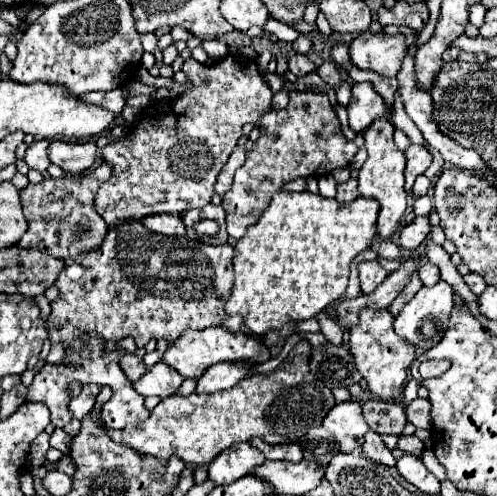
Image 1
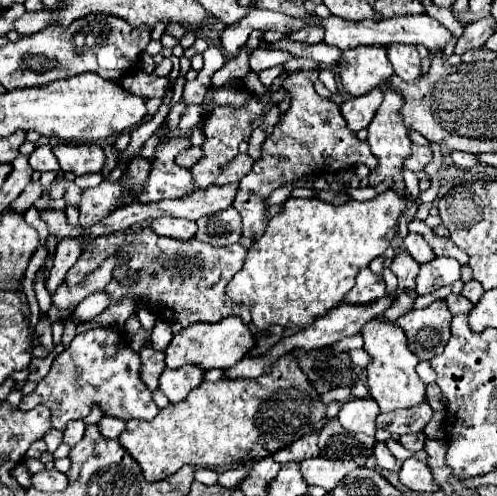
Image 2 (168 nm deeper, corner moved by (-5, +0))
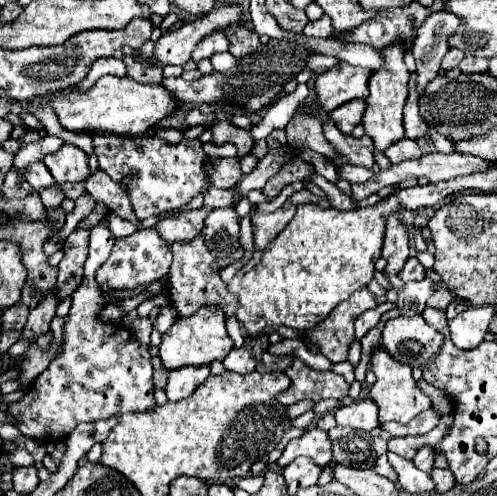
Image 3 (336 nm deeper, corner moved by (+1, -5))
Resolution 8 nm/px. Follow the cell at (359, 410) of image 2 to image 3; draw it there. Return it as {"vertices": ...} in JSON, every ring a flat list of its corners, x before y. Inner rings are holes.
{"vertices":[[356,400,350,406,342,406,334,412,338,426,350,426,354,430,370,432,378,422,378,408,372,400]]}

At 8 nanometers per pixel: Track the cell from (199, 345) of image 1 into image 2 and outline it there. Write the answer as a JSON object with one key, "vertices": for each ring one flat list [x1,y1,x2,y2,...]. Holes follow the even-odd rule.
{"vertices":[[240,317,224,319,222,323,198,323,182,329,178,335,172,337,170,345,166,347,166,367,178,369,184,365,196,365,202,369,228,369,234,367,242,357,246,357,256,347,256,339,250,329,242,323]]}

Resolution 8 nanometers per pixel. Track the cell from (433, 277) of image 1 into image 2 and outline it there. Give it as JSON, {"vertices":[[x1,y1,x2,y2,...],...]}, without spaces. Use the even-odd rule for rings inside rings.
{"vertices":[[436,257,420,265,420,273,416,279,416,291,418,295,426,295,444,285,454,283,456,279,460,279,460,263,450,257]]}

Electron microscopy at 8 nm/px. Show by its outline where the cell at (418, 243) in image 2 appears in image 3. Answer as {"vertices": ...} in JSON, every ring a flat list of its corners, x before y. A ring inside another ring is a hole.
{"vertices":[[410,258,404,268,398,272,400,280,402,282,410,282,410,280,422,280,424,278,424,266,416,260,416,258]]}

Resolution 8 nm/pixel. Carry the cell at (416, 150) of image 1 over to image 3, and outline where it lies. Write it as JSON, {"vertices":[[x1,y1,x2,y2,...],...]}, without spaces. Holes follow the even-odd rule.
{"vertices":[[402,138,402,140,398,140,398,142,394,142,392,146,388,146,386,150,384,150,384,154,388,156,388,160,392,162,392,164,400,164,402,160,410,160,410,158,420,158,420,146,414,142,414,140,410,140,410,138]]}

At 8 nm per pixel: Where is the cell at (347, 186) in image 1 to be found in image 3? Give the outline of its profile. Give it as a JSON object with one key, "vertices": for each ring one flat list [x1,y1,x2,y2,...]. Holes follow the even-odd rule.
{"vertices":[[300,190,300,192,296,192,294,196,290,196,280,210,276,210,276,212,272,212,272,214,260,214,260,212,256,212,256,214,252,216,254,250,264,250,266,244,268,244,270,240,274,240,274,236,292,220,294,210,296,210,296,206,298,206,300,202,316,202,316,204,320,204,320,206,330,206,328,200,320,200,320,198,312,196,312,194,306,192,306,190]]}

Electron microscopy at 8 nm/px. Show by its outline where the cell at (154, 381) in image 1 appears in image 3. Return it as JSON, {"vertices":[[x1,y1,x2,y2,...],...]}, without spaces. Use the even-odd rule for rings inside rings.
{"vertices":[[200,366,200,368,178,368,176,372,170,372,168,386,166,386,168,400,178,402,178,400,190,396,196,390,196,386,208,378,208,374,210,374,208,366]]}

